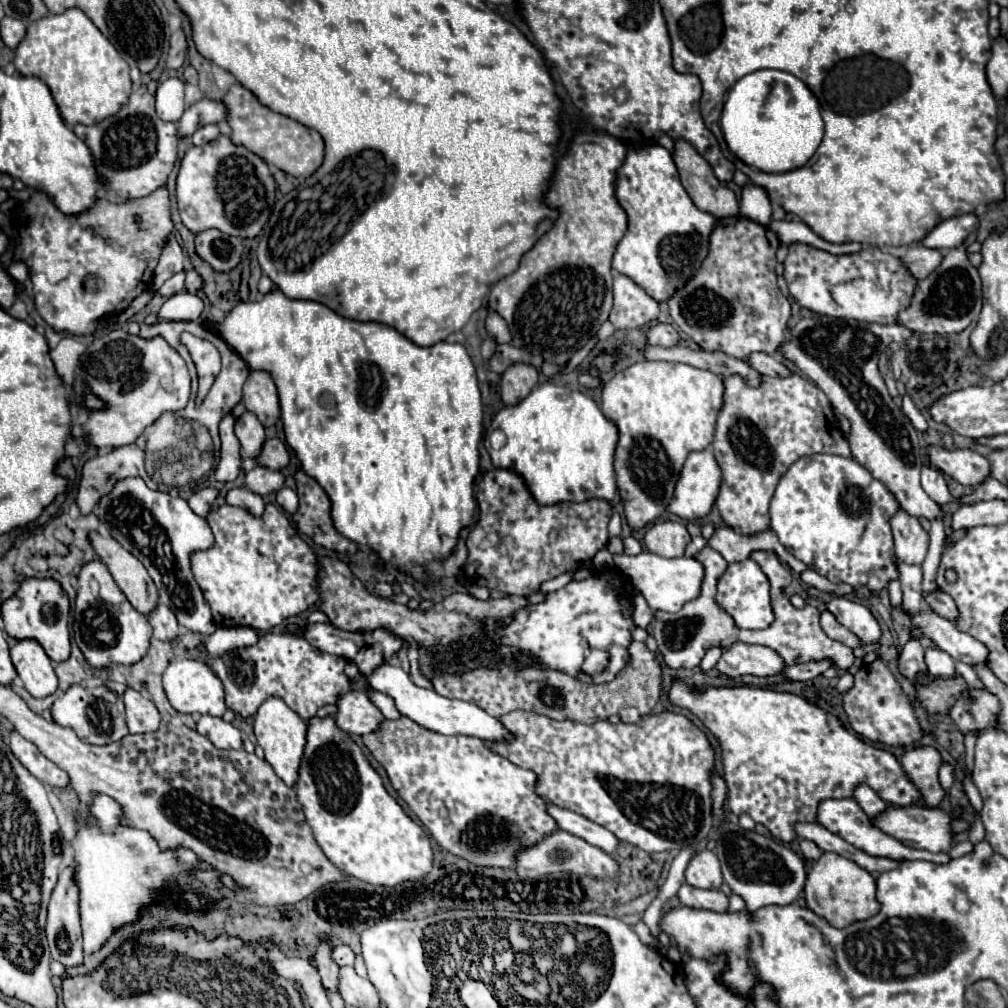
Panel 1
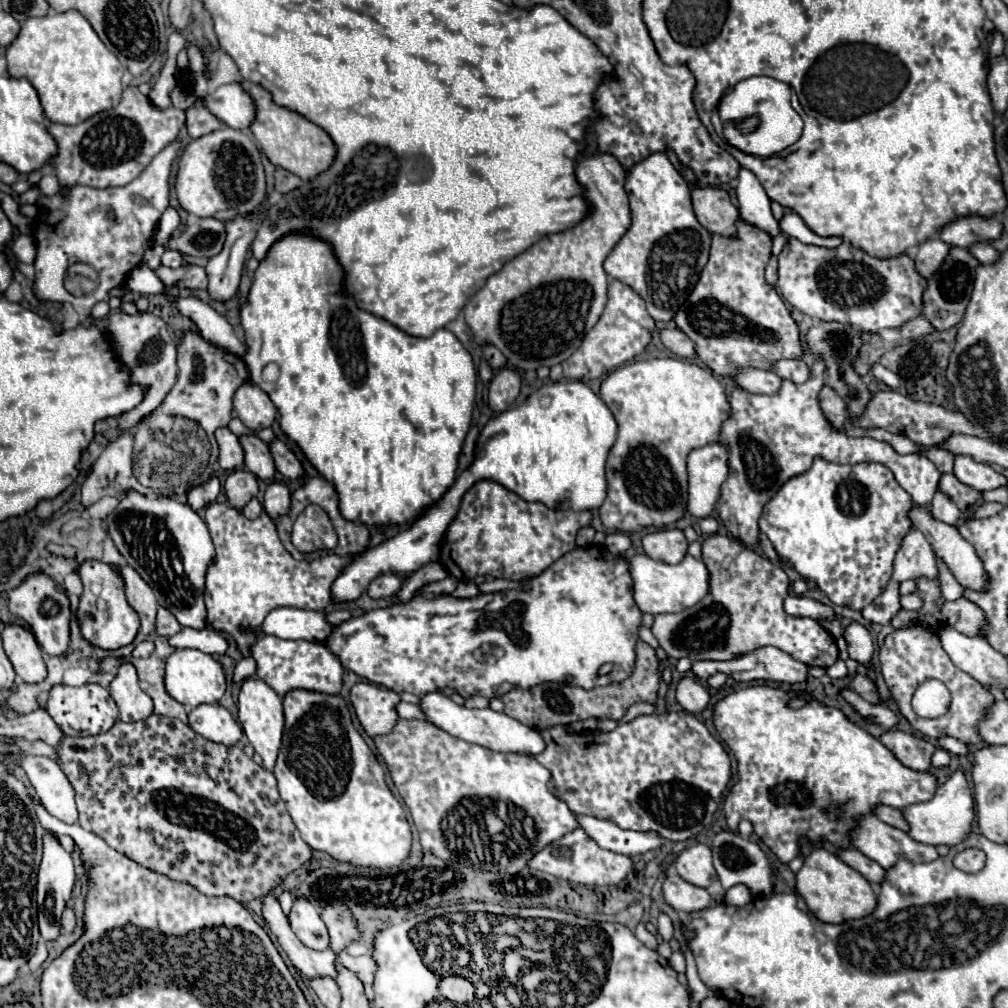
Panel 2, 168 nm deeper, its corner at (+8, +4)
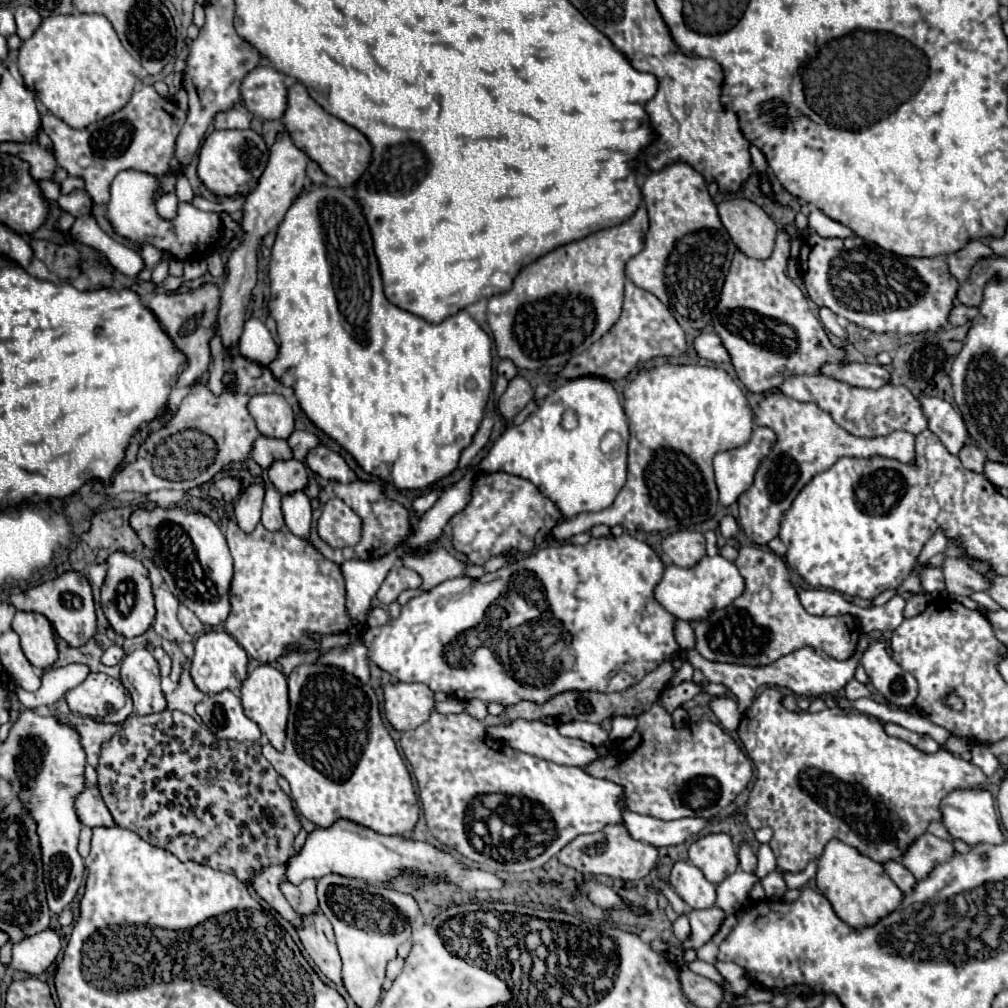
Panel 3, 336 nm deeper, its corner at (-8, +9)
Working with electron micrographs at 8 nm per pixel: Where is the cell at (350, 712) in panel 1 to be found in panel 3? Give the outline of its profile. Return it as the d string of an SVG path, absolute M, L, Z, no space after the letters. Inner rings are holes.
M386 684L384 686L384 712L388 722L404 732L428 720L434 710L434 692L424 684Z

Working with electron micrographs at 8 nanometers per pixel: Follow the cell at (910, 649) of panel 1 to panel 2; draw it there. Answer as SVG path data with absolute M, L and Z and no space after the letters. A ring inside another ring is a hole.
M914 623L912 627L904 627L904 629L894 629L890 635L886 635L884 645L880 647L878 659L880 659L880 669L882 669L882 675L884 675L884 681L890 687L892 699L898 703L898 709L900 709L902 717L916 731L920 731L928 737L948 735L948 737L954 737L954 739L958 739L962 743L968 743L968 745L982 745L984 743L980 739L980 733L976 731L976 723L980 723L980 719L984 719L984 711L988 711L988 707L992 707L994 695L984 685L976 683L976 679L972 679L968 673L960 671L948 659L946 651L942 649L938 633L930 631L928 627L924 627L920 623ZM928 679L942 681L952 693L950 709L940 719L922 719L910 707L912 693L916 691L918 685L922 685Z

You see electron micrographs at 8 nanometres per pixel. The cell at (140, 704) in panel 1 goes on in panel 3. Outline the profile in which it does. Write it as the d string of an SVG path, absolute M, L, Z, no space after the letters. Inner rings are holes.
M136 648L126 654L120 664L120 680L134 700L136 714L154 714L166 708L164 692L160 690L160 670L156 658L144 650Z

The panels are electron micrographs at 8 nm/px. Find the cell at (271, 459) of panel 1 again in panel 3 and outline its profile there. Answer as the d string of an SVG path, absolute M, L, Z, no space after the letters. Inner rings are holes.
M316 446L308 452L306 466L326 480L338 480L338 482L356 480L356 474L348 468L344 458L324 446Z

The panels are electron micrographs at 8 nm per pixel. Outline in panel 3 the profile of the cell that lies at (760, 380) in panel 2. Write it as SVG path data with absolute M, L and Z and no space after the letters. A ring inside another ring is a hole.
M790 376L786 378L778 390L790 398L796 398L800 402L816 402L822 410L828 410L838 426L844 426L850 434L856 436L880 436L890 434L892 430L904 430L914 436L924 432L928 428L928 418L922 412L920 400L902 384L884 384L878 390L870 388L856 388L848 386L844 382L824 378L824 376Z

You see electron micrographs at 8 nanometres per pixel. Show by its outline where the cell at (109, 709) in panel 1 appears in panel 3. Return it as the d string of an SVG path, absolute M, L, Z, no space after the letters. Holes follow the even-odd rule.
M88 674L76 688L66 692L66 704L74 714L100 720L114 714L114 724L122 724L132 714L132 698L120 680L106 674Z

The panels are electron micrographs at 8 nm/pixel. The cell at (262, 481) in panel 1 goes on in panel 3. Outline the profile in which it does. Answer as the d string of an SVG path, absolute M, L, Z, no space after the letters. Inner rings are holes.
M250 484L238 498L234 508L234 518L244 532L252 532L260 522L260 510L264 502L266 488L262 484Z

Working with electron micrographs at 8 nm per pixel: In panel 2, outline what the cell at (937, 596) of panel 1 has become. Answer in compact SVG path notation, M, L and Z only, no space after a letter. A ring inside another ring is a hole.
M964 597L956 601L946 601L942 607L942 617L948 627L954 627L956 631L972 637L982 635L982 629L988 625L984 611L980 611L976 603Z

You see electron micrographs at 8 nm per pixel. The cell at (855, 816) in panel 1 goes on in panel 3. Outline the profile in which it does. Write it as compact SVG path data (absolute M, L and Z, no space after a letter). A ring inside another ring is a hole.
M922 834L918 836L902 854L902 864L914 874L914 878L926 878L928 870L932 870L932 866L946 862L948 858L952 858L954 848L950 840L942 840L934 834Z

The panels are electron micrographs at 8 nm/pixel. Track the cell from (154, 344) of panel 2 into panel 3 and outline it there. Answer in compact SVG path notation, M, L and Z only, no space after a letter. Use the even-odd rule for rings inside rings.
M206 284L194 292L188 294L166 294L166 292L156 292L148 302L146 308L156 316L164 332L170 336L172 344L186 356L188 366L178 378L178 388L190 386L196 378L202 376L202 372L210 364L210 348L208 342L214 334L214 322L218 316L218 306L220 306L220 290L214 284Z

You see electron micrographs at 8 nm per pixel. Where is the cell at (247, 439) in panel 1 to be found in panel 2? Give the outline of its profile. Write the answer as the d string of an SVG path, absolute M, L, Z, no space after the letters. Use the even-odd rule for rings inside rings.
M240 437L240 443L242 443L244 453L246 453L244 467L250 473L254 473L258 479L270 483L276 475L276 467L274 467L270 447L264 441L260 441L258 437Z

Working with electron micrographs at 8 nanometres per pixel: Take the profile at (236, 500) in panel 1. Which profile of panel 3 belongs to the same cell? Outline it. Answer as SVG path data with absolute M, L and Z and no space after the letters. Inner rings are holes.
M274 486L266 488L264 508L262 508L262 524L268 530L280 530L280 528L284 528L284 518L280 514L280 492Z

